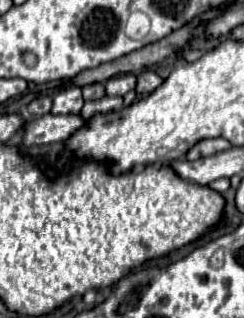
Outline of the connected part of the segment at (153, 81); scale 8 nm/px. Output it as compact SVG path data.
M142 71L142 73L138 75L138 79L136 79L136 93L140 93L140 95L152 93L160 83L162 83L162 79L160 79L156 73L152 73L152 71Z

